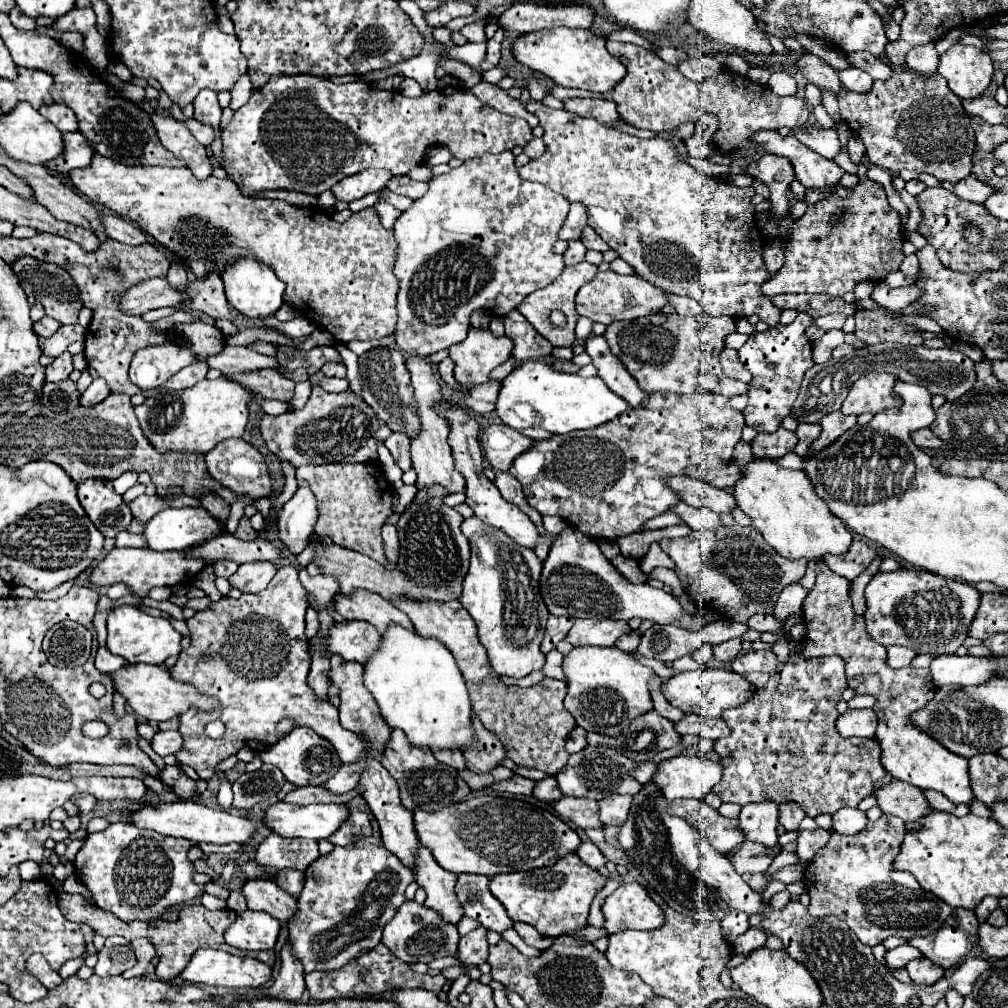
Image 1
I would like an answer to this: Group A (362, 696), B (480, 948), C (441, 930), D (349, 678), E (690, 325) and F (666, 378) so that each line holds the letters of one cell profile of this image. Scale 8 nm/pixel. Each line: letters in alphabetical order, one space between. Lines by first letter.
A D
B
C
E F

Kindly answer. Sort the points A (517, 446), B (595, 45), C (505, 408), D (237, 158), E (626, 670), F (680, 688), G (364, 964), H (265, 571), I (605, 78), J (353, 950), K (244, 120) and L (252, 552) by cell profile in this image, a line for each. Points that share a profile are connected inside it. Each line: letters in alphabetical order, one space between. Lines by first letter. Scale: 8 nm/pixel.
A
B I
C
D K
E
F
G
H
J
L

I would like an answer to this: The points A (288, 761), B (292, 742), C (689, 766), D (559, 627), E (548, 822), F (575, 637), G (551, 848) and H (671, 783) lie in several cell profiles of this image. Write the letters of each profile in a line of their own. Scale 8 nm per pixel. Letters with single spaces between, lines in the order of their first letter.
A B
C H
D
E G
F

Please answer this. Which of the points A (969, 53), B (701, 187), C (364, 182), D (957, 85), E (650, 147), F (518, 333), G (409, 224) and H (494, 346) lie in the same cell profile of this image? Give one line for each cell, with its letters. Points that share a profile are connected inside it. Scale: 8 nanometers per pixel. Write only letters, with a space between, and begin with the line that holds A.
A D
B E
C
F
G
H

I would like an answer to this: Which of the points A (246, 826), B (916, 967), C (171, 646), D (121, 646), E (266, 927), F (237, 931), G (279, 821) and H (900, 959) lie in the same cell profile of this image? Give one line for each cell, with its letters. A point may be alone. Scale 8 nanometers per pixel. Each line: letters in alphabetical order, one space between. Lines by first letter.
A
B
C D
E F
G
H

